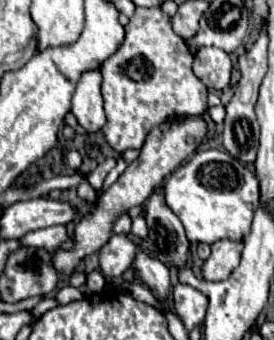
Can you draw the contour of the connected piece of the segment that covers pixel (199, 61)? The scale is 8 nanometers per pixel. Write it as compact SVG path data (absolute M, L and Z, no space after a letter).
M200 48L194 56L194 74L210 88L224 90L230 86L232 60L220 48Z

